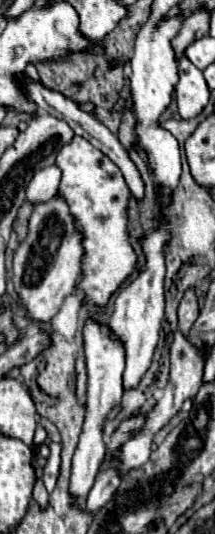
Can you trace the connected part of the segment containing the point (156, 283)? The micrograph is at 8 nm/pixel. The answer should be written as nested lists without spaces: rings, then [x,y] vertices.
[[[158,229],[152,235],[144,237],[142,247],[146,253],[146,269],[140,271],[138,279],[130,281],[130,285],[122,287],[118,291],[116,303],[114,303],[114,313],[110,319],[110,331],[122,341],[126,349],[126,369],[124,369],[124,389],[136,389],[140,385],[140,379],[148,371],[152,363],[152,355],[158,343],[158,335],[162,329],[162,317],[164,317],[164,245],[168,241],[166,231]]]

